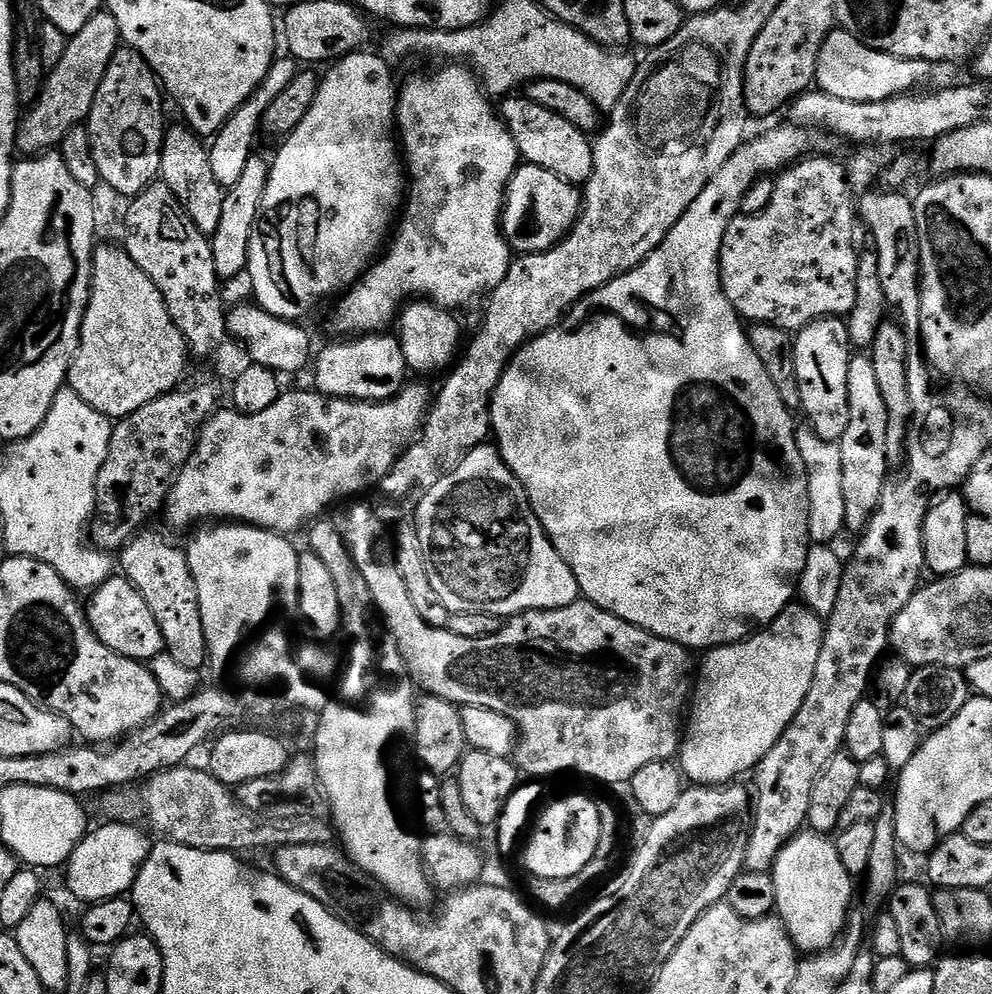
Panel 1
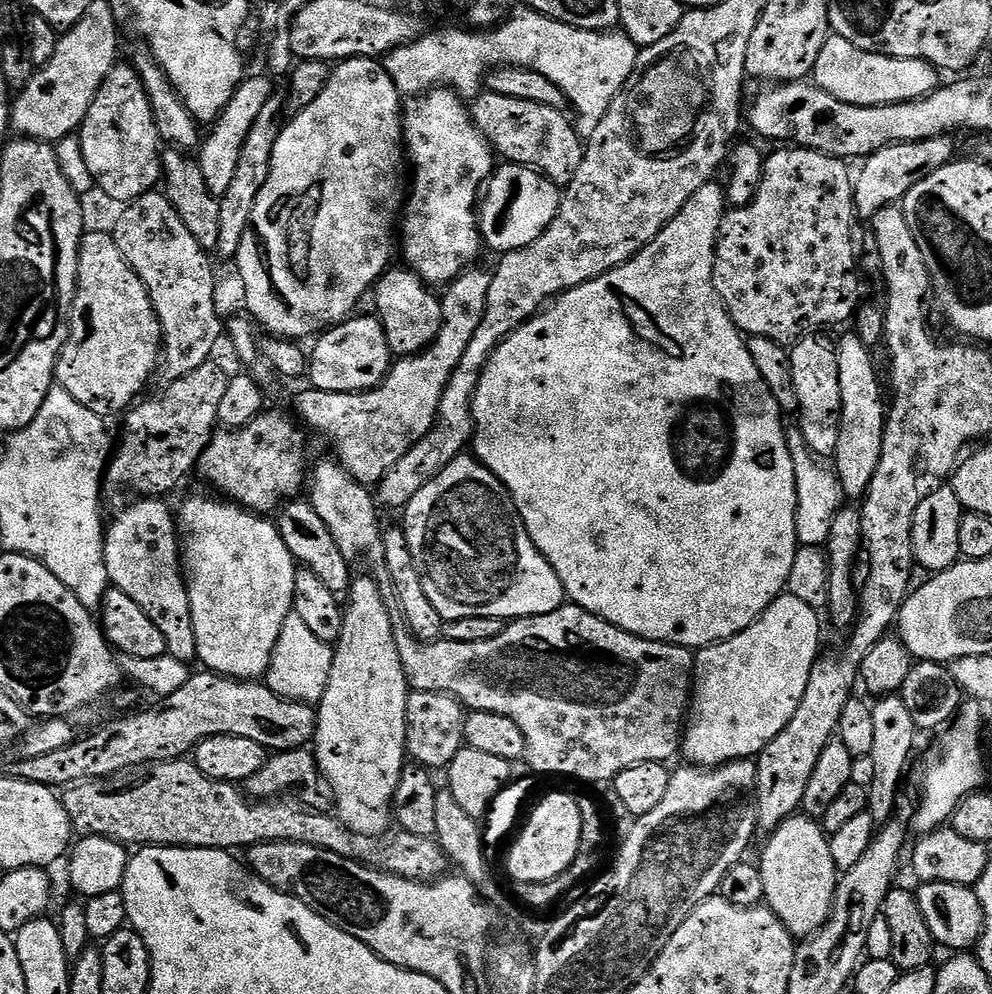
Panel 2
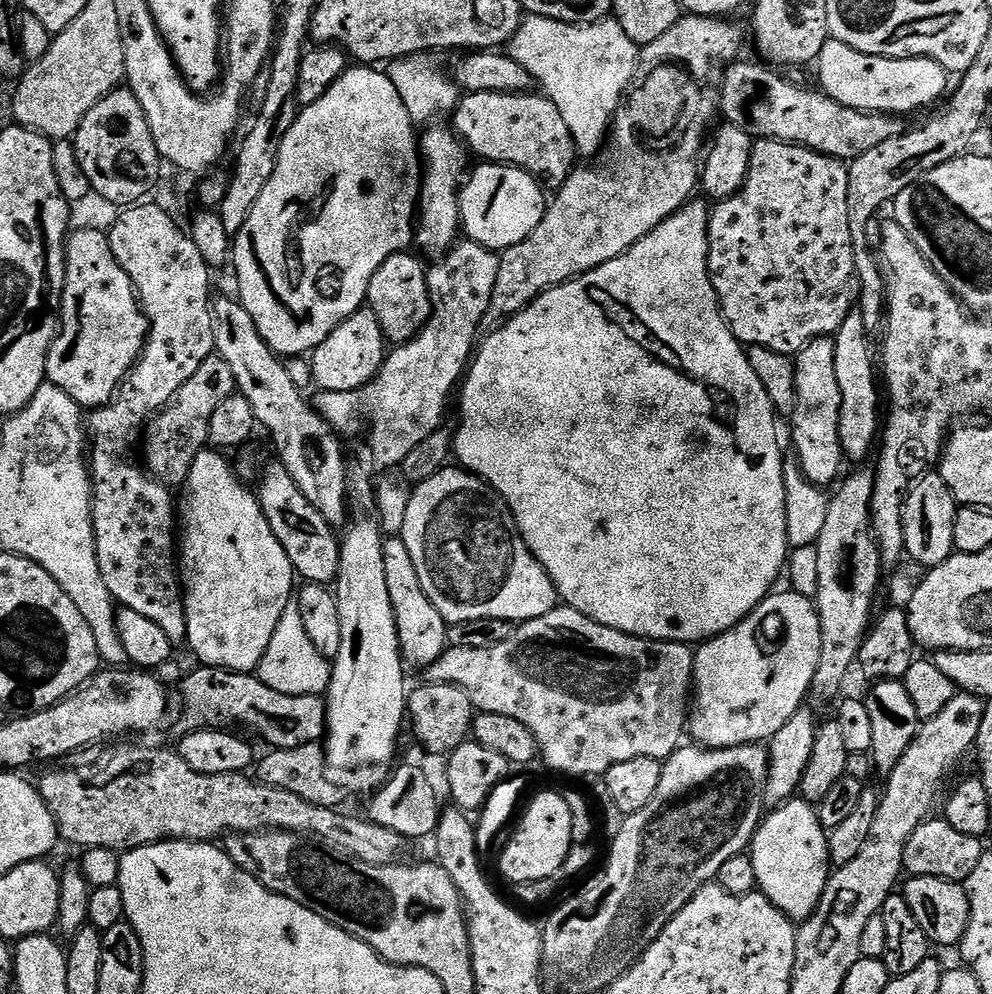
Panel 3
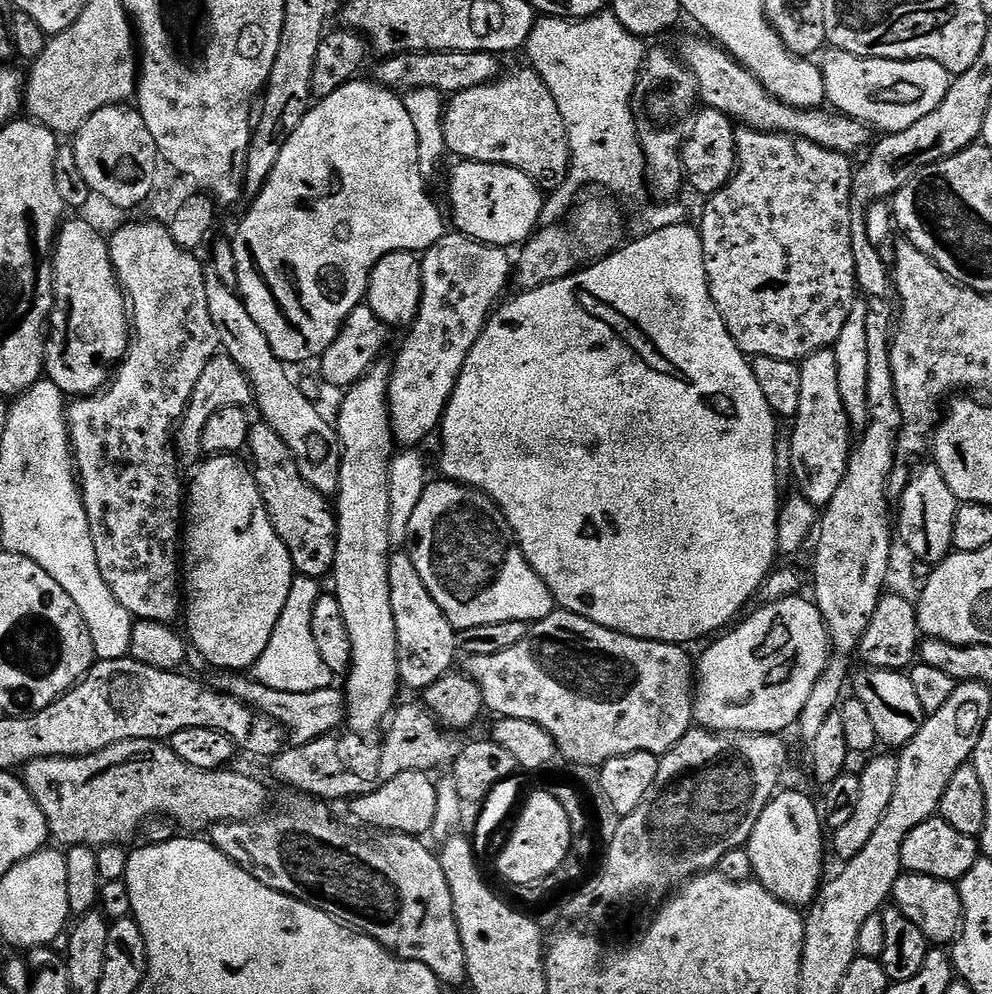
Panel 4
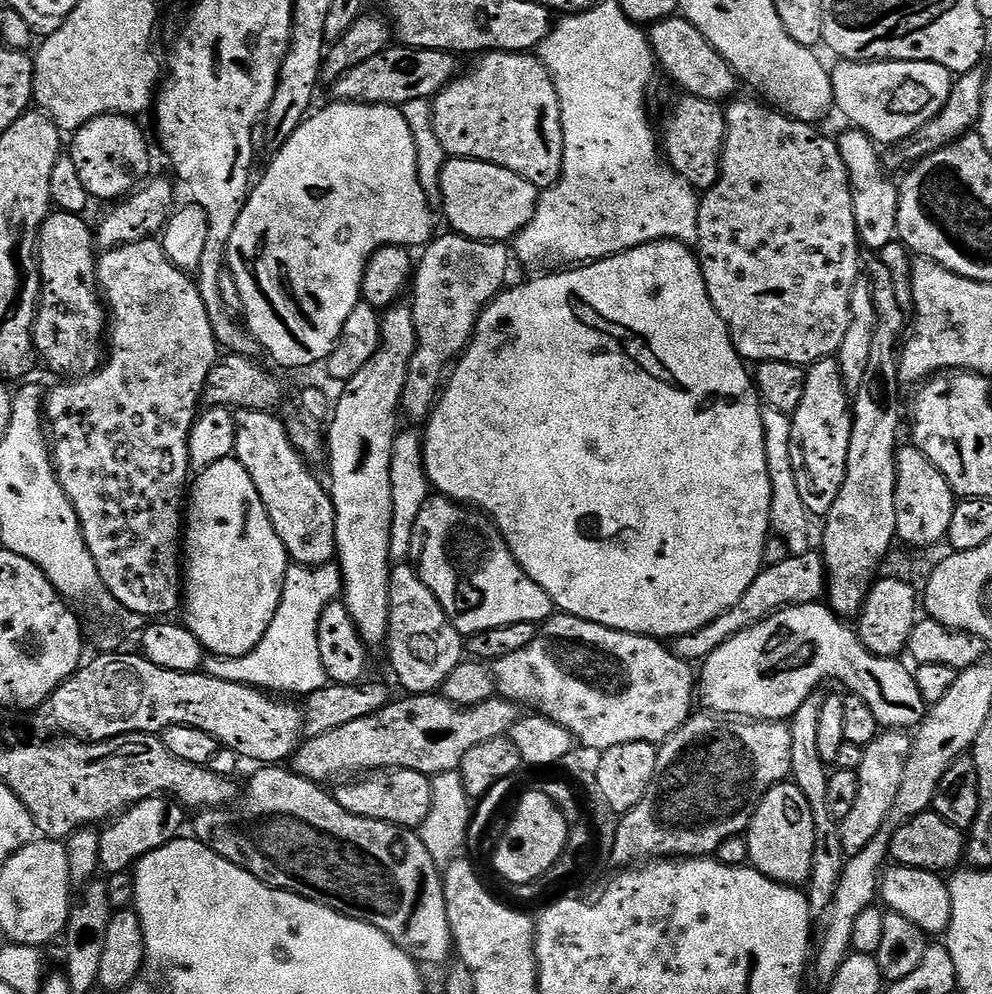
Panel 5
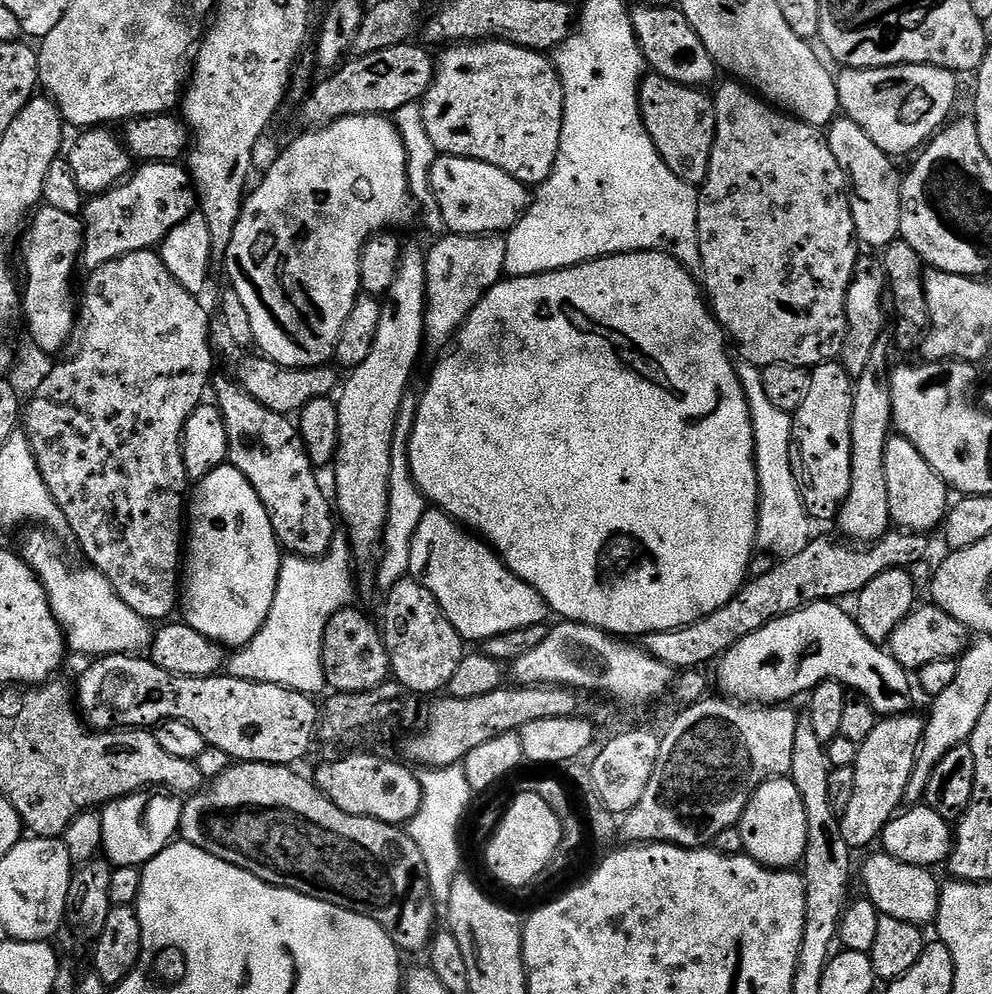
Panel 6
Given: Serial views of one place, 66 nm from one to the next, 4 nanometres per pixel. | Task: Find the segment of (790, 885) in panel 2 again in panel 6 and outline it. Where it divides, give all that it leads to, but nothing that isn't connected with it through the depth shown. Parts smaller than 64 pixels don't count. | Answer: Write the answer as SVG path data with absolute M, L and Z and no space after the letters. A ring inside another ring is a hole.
M777 778L767 780L750 798L746 810L739 822L739 830L742 834L744 852L765 864L767 868L777 870L792 870L803 861L806 854L806 806L802 806L802 794L798 794L798 786L790 778Z

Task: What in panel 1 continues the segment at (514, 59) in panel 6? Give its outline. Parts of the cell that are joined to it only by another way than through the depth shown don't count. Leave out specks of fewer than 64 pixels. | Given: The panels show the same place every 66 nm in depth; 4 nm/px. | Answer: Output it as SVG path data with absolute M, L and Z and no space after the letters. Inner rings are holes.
M519 98L520 100L512 99L505 99L501 103L505 104L499 105L498 112L502 117L505 128L512 136L512 141L516 144L517 153L527 163L534 166L542 166L546 170L550 170L550 174L558 174L558 178L562 178L566 183L582 186L588 180L590 171L589 137L574 126L570 126L570 122L566 122L566 118L558 118L558 114L550 114L550 110L542 110L542 106L530 102L527 98Z

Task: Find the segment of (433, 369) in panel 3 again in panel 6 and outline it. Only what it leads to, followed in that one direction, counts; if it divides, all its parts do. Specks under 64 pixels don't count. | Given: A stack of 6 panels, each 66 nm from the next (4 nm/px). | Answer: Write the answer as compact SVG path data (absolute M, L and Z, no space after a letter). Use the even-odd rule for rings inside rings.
M448 234L445 237L445 240L438 241L432 249L429 247L426 252L428 305L424 311L424 343L429 349L444 347L447 349L455 341L460 329L468 321L469 314L478 306L478 302L485 299L489 290L495 284L499 284L505 275L506 239L503 235L462 236Z

